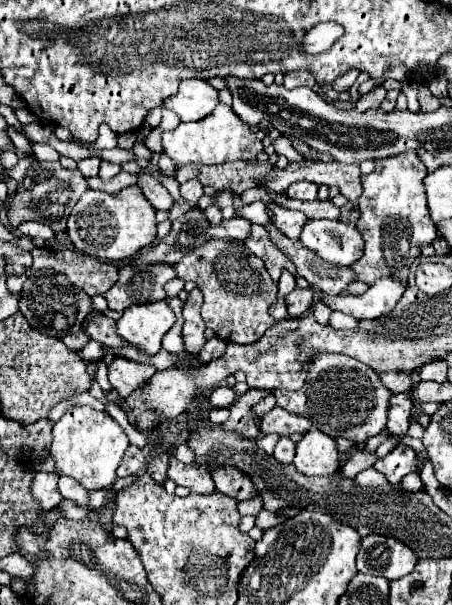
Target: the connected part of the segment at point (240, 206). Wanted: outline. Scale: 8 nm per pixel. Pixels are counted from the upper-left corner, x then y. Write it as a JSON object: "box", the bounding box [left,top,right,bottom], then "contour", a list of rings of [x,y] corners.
{"box":[224,190,272,226],"contour":[[[228,190],[224,191],[231,192],[231,194],[233,195],[234,197],[233,207],[236,214],[239,217],[244,217],[252,221],[253,224],[259,224],[264,226],[272,224],[271,220],[269,219],[266,213],[264,202],[256,201],[251,204],[244,204],[241,201],[240,195],[238,193],[234,193],[234,191]]]}

